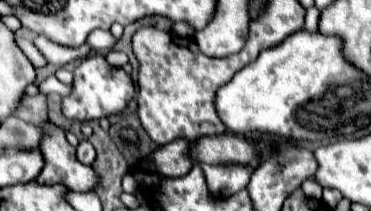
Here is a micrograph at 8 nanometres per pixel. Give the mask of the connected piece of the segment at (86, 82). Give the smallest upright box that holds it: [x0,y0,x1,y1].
[62,55,136,121]

